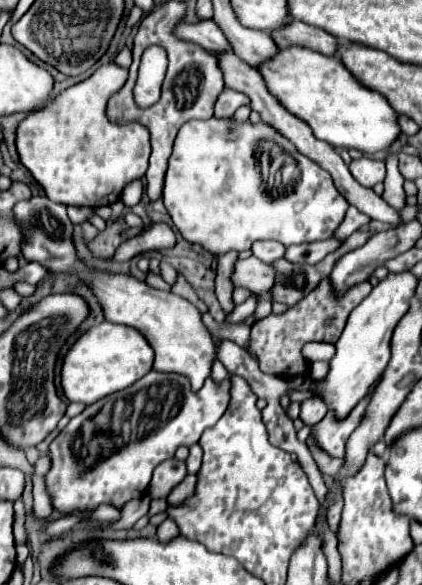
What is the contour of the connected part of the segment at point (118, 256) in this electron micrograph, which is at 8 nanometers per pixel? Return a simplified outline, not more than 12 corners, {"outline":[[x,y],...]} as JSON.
{"outline":[[165,224],[144,227],[125,240],[113,262],[127,262],[151,250],[175,246],[175,232]]}

